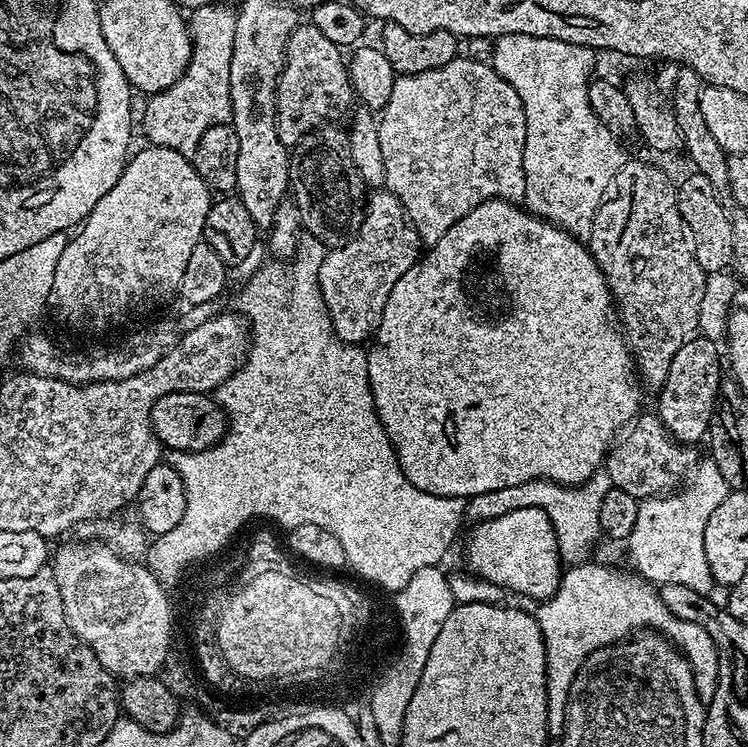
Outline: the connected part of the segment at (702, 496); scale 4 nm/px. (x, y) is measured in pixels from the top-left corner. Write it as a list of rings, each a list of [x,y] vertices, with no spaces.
[[[704,458],[693,467],[686,486],[640,501],[638,522],[634,522],[634,530],[628,535],[626,547],[637,570],[653,586],[677,584],[698,590],[698,594],[706,596],[714,583],[710,562],[706,562],[706,522],[710,522],[710,514],[722,506],[729,491],[726,478],[718,474],[718,466],[714,466],[711,458]]]

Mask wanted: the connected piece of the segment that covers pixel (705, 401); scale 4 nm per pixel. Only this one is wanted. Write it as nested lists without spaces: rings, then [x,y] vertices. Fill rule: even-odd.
[[[701,334],[693,336],[682,346],[682,350],[678,350],[678,354],[674,354],[674,362],[670,362],[670,374],[666,374],[666,382],[658,390],[660,421],[666,426],[668,433],[682,444],[696,446],[699,445],[699,440],[701,443],[707,437],[722,379],[722,356],[716,350],[716,342]]]

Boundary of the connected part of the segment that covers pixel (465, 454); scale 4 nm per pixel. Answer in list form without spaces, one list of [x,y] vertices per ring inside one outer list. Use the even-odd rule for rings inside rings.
[[[487,200],[474,206],[466,218],[454,222],[454,226],[450,226],[450,230],[430,245],[416,264],[402,274],[402,278],[398,278],[394,290],[390,290],[390,298],[386,298],[382,322],[376,327],[376,335],[370,341],[367,354],[368,381],[376,413],[394,446],[398,462],[406,478],[414,482],[418,490],[435,496],[471,498],[494,490],[506,490],[506,486],[522,486],[522,482],[531,480],[553,480],[556,484],[569,486],[585,484],[594,473],[601,471],[618,434],[623,433],[641,411],[642,384],[634,371],[632,353],[623,331],[614,319],[612,291],[591,252],[581,241],[566,234],[566,230],[540,216],[533,216],[520,204],[511,204],[509,200]],[[476,252],[496,252],[500,272],[504,272],[504,280],[508,280],[508,288],[512,288],[512,300],[520,300],[520,304],[516,304],[516,312],[512,312],[504,324],[496,324],[496,328],[492,328],[492,324],[480,324],[480,320],[468,320],[468,304],[464,304],[464,292],[460,292],[460,272],[464,272],[464,264],[468,264]]]

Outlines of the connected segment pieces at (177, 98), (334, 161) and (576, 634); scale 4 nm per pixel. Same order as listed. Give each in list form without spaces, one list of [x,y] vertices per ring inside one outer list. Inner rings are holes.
[[[210,2],[201,8],[191,9],[188,31],[192,34],[192,57],[178,82],[166,90],[155,93],[144,108],[144,132],[148,135],[147,143],[157,148],[178,150],[186,157],[202,139],[202,134],[215,124],[226,124],[232,119],[232,99],[230,98],[230,58],[234,54],[234,26],[236,12],[222,4]]]
[[[321,126],[310,134],[306,134],[290,152],[288,179],[290,192],[294,197],[296,209],[300,212],[300,223],[307,235],[321,240],[325,249],[342,248],[346,241],[359,230],[364,221],[364,205],[366,203],[366,185],[362,174],[358,174],[358,166],[354,166],[354,158],[350,154],[350,142],[347,131],[342,127],[328,128]]]
[[[585,562],[569,567],[560,579],[555,594],[535,609],[534,615],[540,624],[542,638],[546,646],[546,682],[548,683],[548,726],[556,730],[563,725],[564,714],[568,710],[570,686],[584,665],[584,659],[594,650],[627,640],[629,636],[641,630],[668,630],[670,639],[680,653],[690,662],[694,676],[694,686],[701,700],[707,702],[714,698],[718,686],[718,658],[720,650],[714,644],[714,638],[702,630],[702,626],[693,620],[683,620],[662,603],[659,591],[651,588],[638,576],[627,576],[616,568],[607,568],[604,564]],[[592,624],[592,640],[588,637],[588,628]]]

